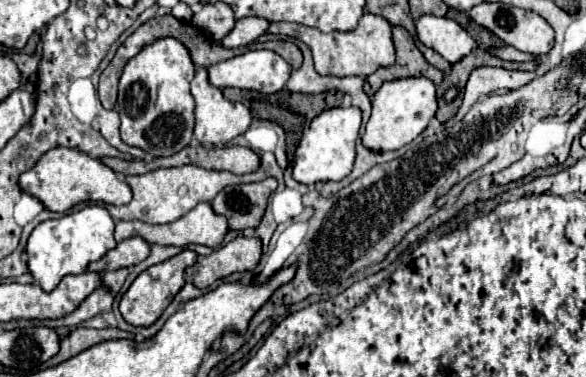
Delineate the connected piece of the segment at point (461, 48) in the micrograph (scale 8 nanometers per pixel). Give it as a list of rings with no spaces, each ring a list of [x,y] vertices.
[[[422,16],[416,22],[416,32],[424,46],[436,50],[450,64],[458,62],[476,48],[474,38],[450,18]]]

